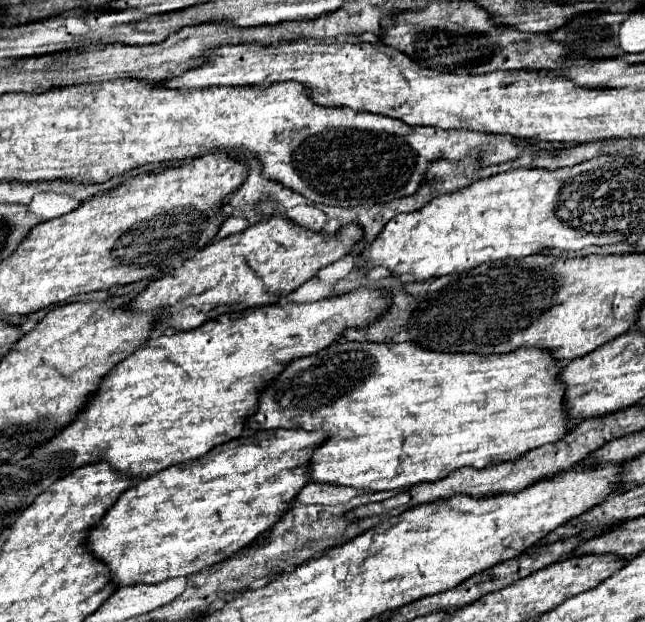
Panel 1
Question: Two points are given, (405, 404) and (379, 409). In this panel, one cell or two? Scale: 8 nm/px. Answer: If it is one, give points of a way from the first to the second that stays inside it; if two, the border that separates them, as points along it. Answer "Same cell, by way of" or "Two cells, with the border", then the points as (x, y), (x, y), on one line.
Same cell, by way of (392, 410)

